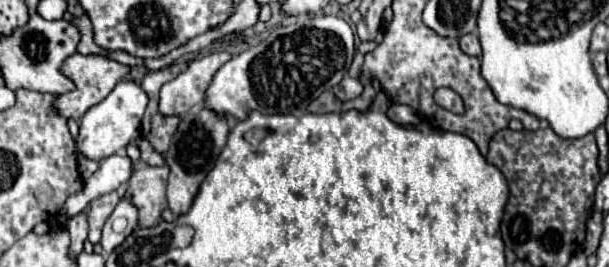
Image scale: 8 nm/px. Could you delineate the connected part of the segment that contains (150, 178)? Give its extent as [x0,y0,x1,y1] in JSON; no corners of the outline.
[128,166,168,226]

